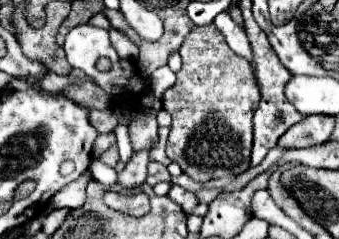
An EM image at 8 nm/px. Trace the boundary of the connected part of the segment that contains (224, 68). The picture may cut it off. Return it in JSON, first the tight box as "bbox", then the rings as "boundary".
{"bbox":[163,24,259,182],"boundary":[[[215,24],[193,26],[179,52],[183,58],[183,68],[177,72],[175,86],[169,88],[163,96],[163,108],[173,116],[171,134],[167,140],[167,156],[197,182],[207,182],[211,178],[223,176],[237,176],[249,168],[253,146],[251,118],[259,104],[259,86],[253,78],[253,70],[245,58],[237,56],[227,46],[223,34],[215,28]]]}

